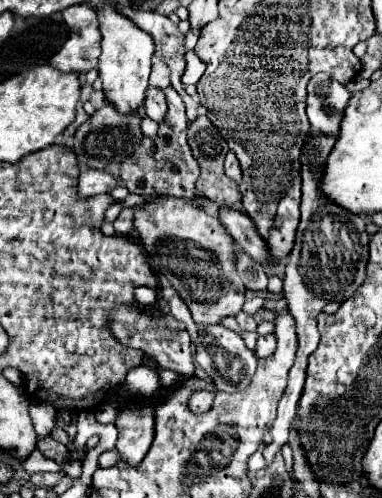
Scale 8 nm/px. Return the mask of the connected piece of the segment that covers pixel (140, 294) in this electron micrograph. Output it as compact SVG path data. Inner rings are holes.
M141 286L141 288L135 290L135 300L137 300L139 304L151 304L151 306L155 306L155 304L157 304L157 294L153 294L151 288Z

